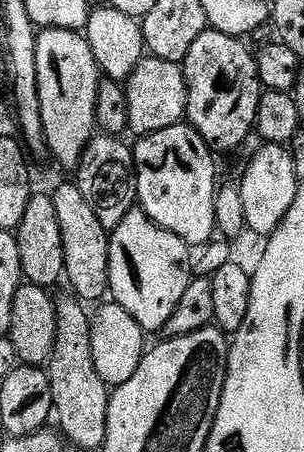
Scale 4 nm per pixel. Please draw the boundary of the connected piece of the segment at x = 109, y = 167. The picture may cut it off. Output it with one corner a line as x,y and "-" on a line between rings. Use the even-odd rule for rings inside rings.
96,135
92,137
91,142
85,147
85,151
79,160
77,170
77,184
81,195
85,195
85,199
89,202
89,207
93,207
97,219
101,219
101,227
112,230
117,227
117,223
121,223
121,219
125,219
125,215
129,215
129,211
136,208
137,198
139,196
139,188
135,182
135,154
130,144
126,145
126,140
118,137
109,137
106,135

